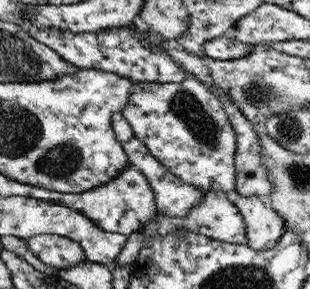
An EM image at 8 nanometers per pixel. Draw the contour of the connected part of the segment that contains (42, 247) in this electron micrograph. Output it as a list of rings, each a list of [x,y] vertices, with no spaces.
[[[43,234],[28,240],[31,250],[47,264],[66,270],[88,261],[86,250],[70,237]]]

